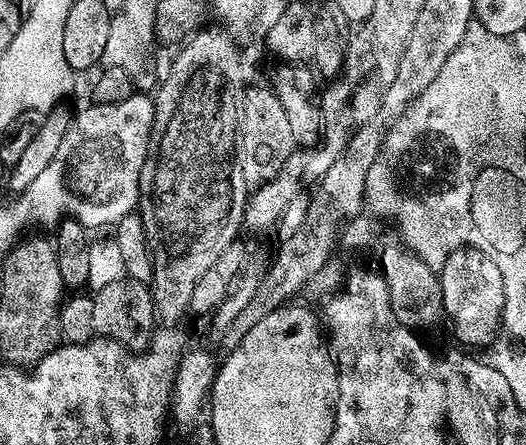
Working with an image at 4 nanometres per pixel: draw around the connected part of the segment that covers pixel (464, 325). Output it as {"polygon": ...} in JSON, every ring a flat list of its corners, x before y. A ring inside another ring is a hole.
{"polygon":[[468,246,453,250,443,267,438,269,441,298,443,299,443,315,449,321,455,336,463,344,472,344,475,348,483,348,495,340,495,335,500,335,503,323,503,307,505,306,505,282,501,278,501,270,493,263,493,258,486,256,481,249]]}

